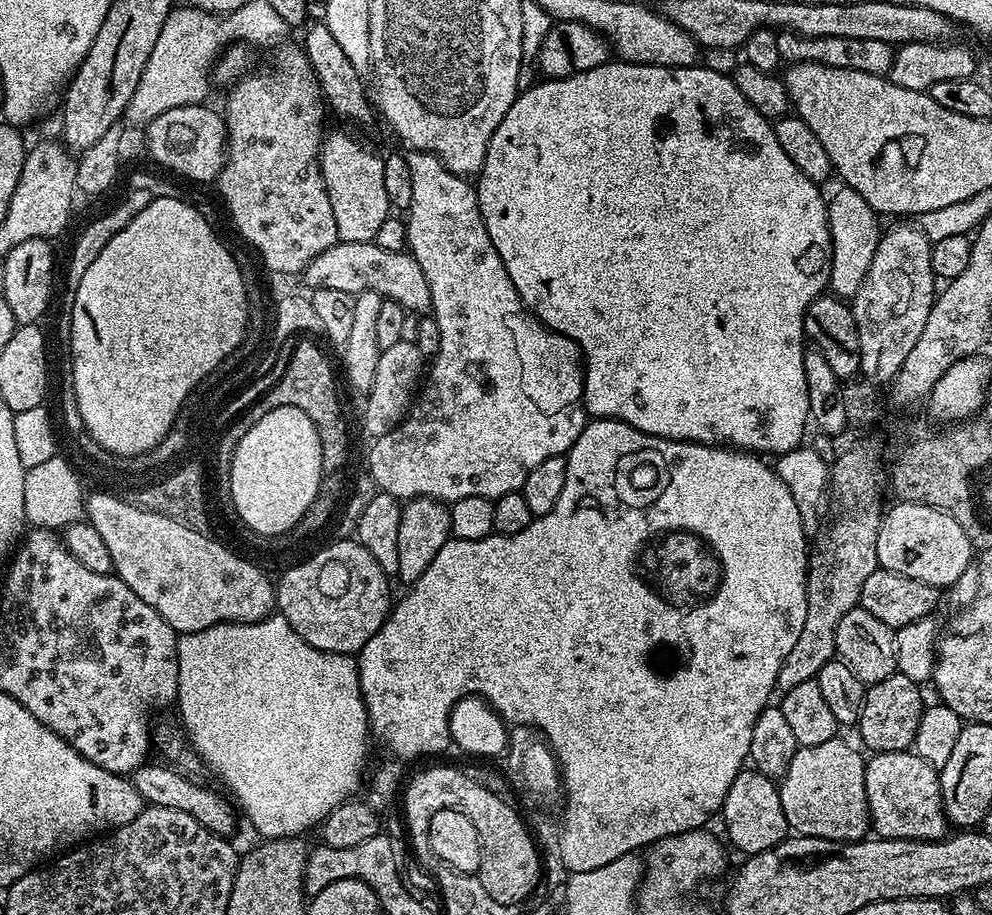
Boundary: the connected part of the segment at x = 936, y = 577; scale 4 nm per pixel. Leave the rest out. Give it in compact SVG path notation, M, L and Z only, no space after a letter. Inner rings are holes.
M896 502L893 505L889 512L887 509L883 513L880 522L877 565L941 590L951 589L952 583L962 578L962 570L973 563L974 551L966 530L942 509L907 502Z

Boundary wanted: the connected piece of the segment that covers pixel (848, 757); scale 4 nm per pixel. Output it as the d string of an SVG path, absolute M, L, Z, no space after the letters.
M843 738L822 742L818 746L809 748L797 747L794 758L790 758L790 766L786 774L778 780L782 798L782 814L786 814L786 822L795 835L817 836L837 842L863 840L869 835L870 817L864 773L866 760L863 755L860 757L861 749L856 748L851 748Z

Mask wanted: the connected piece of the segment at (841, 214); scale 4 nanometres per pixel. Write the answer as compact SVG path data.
M842 186L829 199L828 229L831 234L831 270L829 272L829 287L840 298L851 298L856 295L866 270L873 262L880 237L878 230L879 217L869 203L853 188Z

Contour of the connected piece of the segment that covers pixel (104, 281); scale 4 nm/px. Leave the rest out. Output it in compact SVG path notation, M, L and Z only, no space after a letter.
M157 195L142 211L140 211L139 214L136 215L136 217L134 217L132 221L129 222L128 225L126 225L126 227L124 227L124 229L122 229L120 235L110 238L110 242L106 242L106 250L100 254L100 260L98 262L93 262L93 264L86 269L87 276L84 276L84 285L82 285L82 288L80 289L82 295L73 296L73 298L76 299L76 378L70 382L70 391L74 393L76 400L80 404L80 413L87 423L89 436L92 437L97 445L101 444L106 451L112 452L108 454L111 454L113 457L127 458L130 456L140 456L143 452L151 452L152 447L156 444L158 434L163 434L164 432L164 426L166 426L166 422L170 418L171 411L174 410L176 403L182 399L182 393L187 392L189 386L195 384L195 379L202 370L212 368L214 358L218 354L222 354L224 346L236 344L239 331L244 329L244 303L250 300L250 292L241 285L241 276L230 266L228 255L222 254L221 247L214 244L213 239L209 238L209 234L210 226L208 225L208 218L203 211L199 212L194 205L187 204L186 201L179 200L176 196Z

